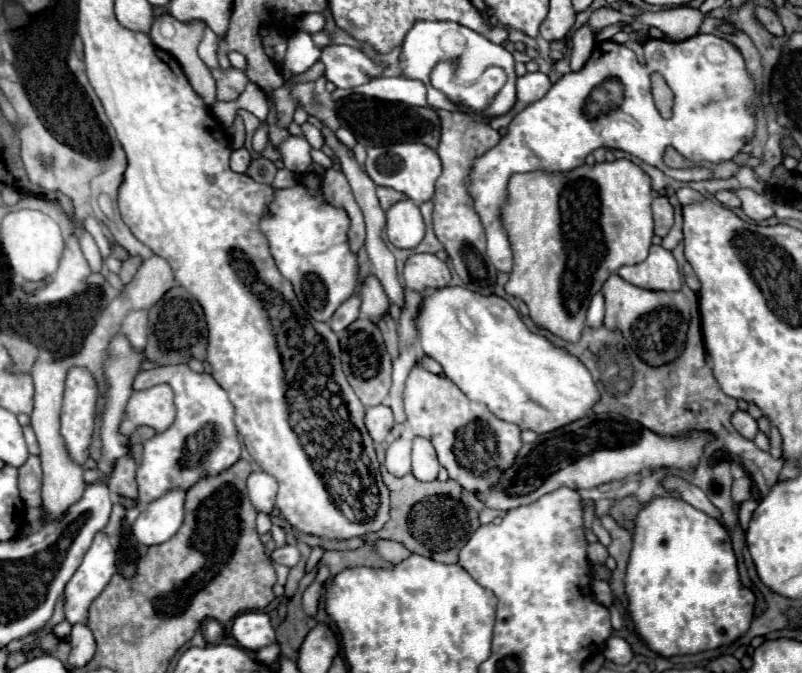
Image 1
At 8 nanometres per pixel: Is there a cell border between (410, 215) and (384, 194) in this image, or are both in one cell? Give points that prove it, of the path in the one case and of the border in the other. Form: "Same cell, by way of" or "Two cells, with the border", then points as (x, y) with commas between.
Two cells, with the border (385, 213), (394, 204), (396, 204), (396, 202), (403, 200), (405, 197)

